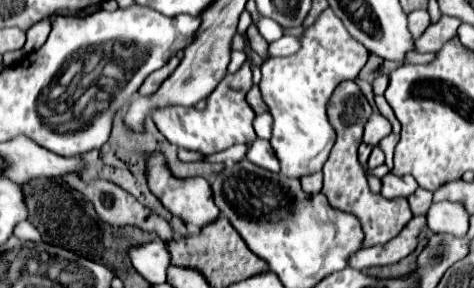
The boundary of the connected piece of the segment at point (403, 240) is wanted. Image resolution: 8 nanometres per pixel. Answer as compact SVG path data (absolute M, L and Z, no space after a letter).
M426 215L412 217L410 223L392 241L388 241L384 245L360 249L360 253L356 253L352 257L350 267L366 269L366 267L374 267L374 265L392 265L392 263L398 263L400 259L404 259L406 255L410 255L418 247L420 233L426 227L428 227L426 225Z

